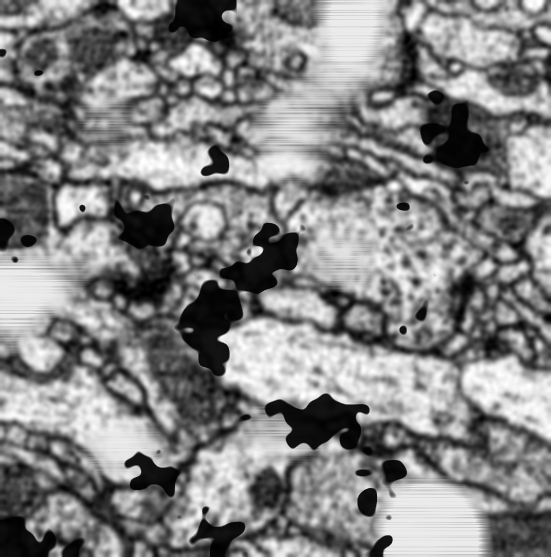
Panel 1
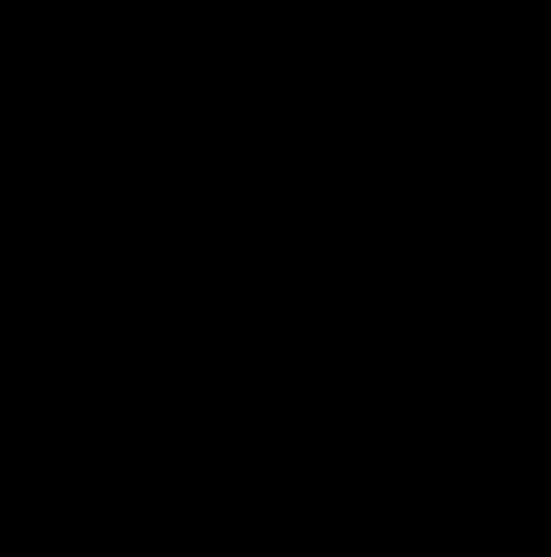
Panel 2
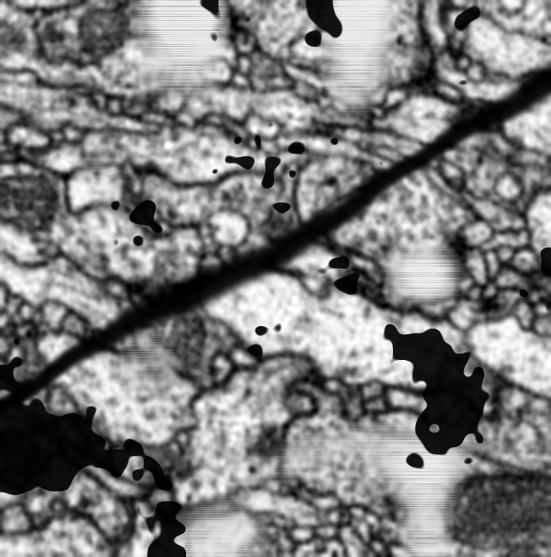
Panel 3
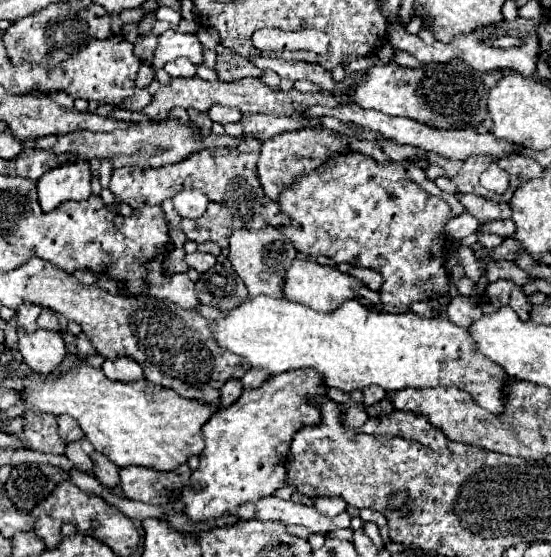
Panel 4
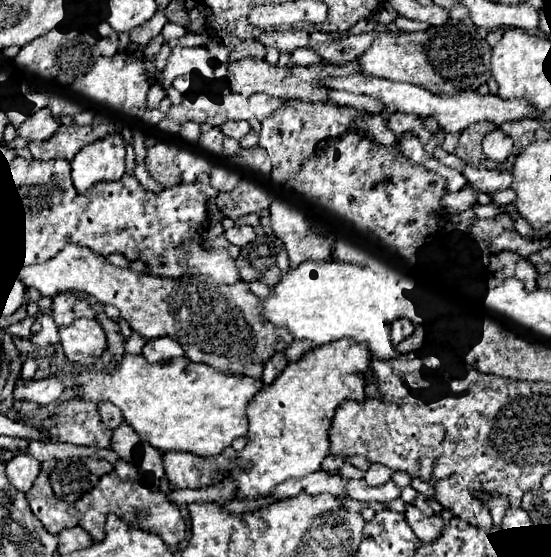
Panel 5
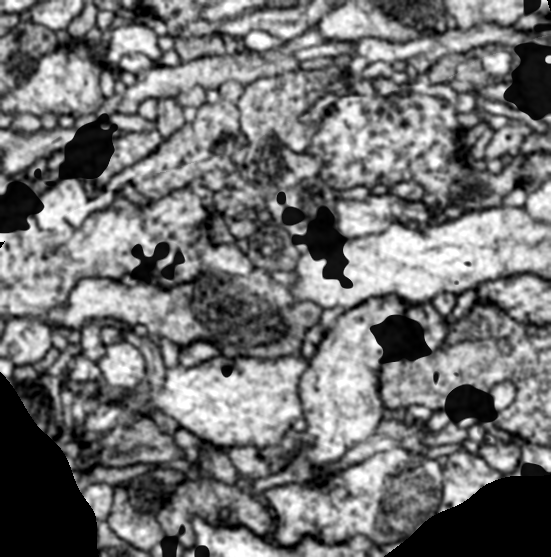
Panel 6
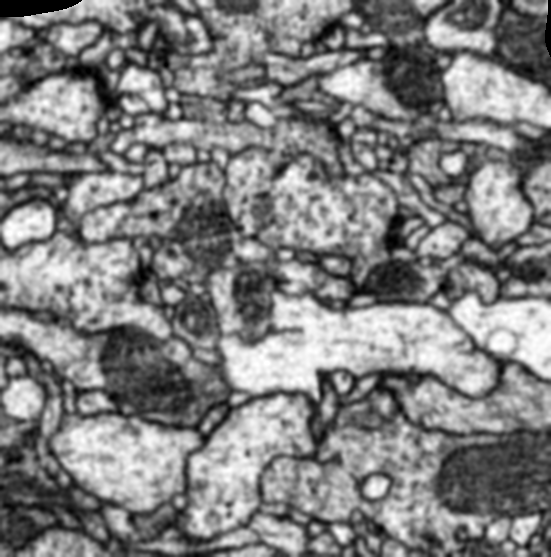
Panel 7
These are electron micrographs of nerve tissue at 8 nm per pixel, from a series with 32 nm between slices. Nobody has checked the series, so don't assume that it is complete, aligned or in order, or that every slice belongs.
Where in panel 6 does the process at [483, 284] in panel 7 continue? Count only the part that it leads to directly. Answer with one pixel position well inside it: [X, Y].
[540, 168]

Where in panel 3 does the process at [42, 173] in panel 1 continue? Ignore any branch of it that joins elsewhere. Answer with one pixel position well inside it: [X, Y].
[62, 158]

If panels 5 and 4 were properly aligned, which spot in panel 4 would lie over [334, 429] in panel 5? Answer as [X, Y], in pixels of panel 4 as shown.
[289, 455]

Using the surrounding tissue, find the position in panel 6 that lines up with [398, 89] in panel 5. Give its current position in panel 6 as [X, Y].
[358, 45]

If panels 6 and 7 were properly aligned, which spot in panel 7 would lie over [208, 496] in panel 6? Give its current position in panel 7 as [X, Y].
[72, 545]

